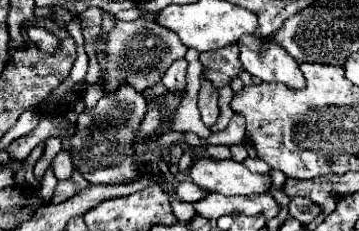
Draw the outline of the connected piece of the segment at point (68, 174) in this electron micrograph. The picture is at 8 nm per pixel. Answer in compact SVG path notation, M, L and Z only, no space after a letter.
M67 151L58 152L58 156L52 160L52 168L58 180L70 180L72 178L72 162L70 162L70 154Z

